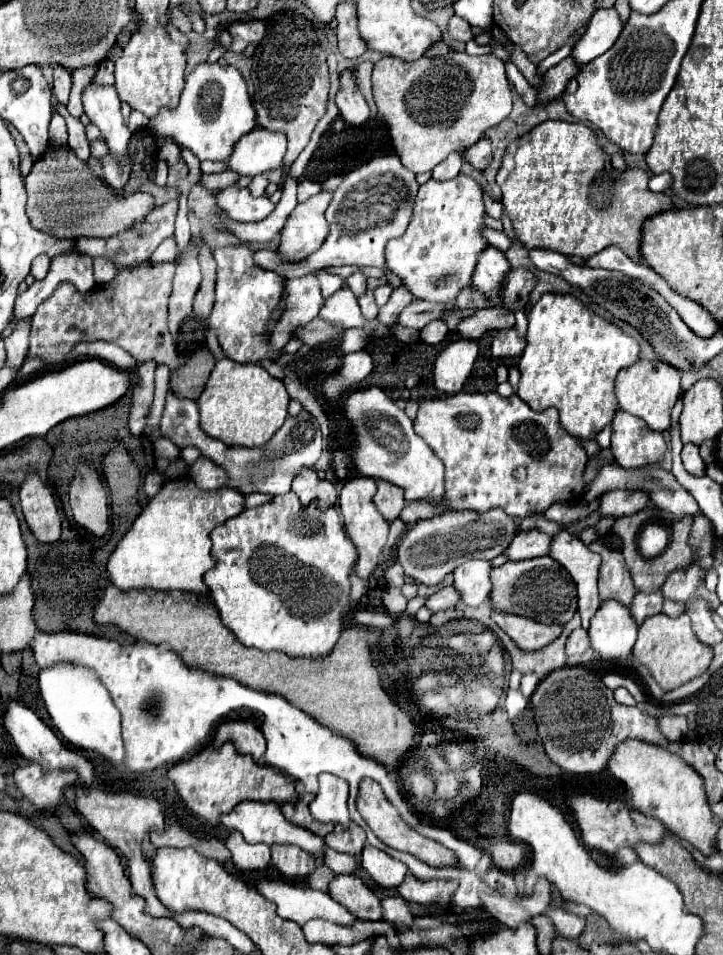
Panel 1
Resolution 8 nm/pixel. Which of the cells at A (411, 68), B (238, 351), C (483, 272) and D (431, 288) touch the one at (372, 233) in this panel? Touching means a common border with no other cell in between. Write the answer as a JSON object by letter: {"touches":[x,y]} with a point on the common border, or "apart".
{"A":{"touches":[404,165]},"B":{"touches":[279,274]},"C":"apart","D":{"touches":[405,229]}}

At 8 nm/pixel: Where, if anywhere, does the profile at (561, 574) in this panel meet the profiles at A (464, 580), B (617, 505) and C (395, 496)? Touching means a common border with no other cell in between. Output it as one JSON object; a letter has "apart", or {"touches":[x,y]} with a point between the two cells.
{"A":{"touches":[491,582]},"B":"apart","C":"apart"}

